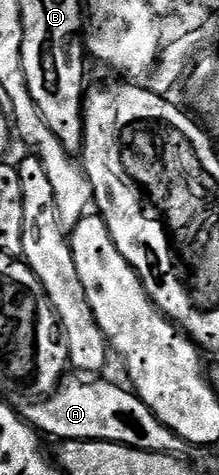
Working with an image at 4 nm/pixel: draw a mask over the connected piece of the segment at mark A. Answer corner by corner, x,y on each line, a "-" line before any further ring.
79,374
68,375
51,395
28,403
31,405
25,410
22,409
21,415
36,432
44,437
55,436
56,441
104,440
121,442
125,446
150,452
183,454
186,453
185,450
188,451
187,441
182,440
177,433
169,430
169,426
160,422
153,410
149,410
149,406
145,406
143,399
135,395
134,391
99,379
103,378
91,379

